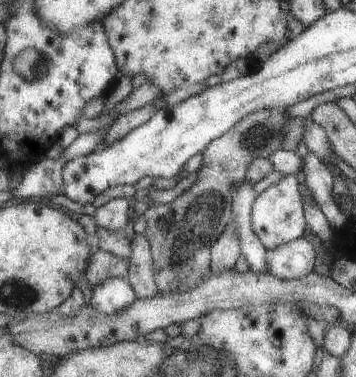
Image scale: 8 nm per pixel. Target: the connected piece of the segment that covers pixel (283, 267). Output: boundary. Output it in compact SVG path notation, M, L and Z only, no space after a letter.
M305 237L269 249L269 270L284 280L303 279L316 270L316 248Z

